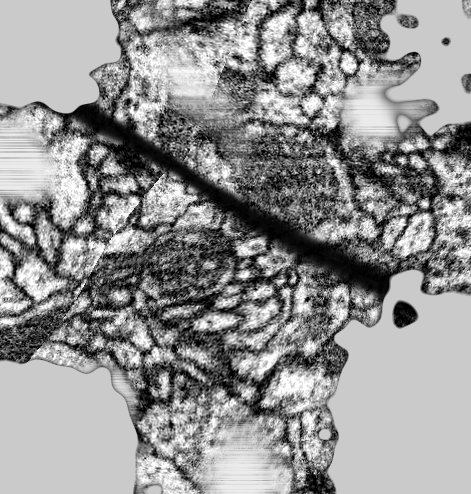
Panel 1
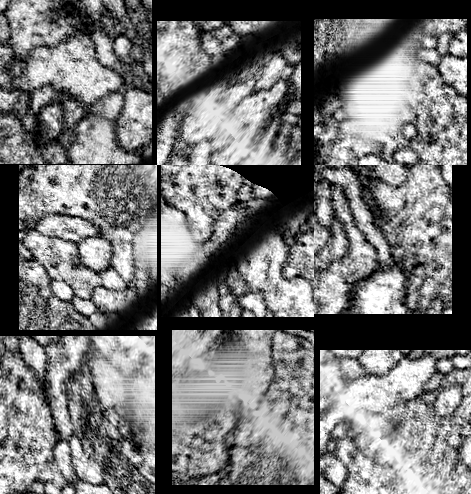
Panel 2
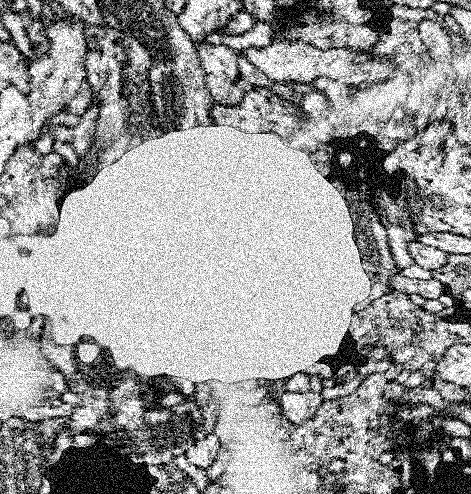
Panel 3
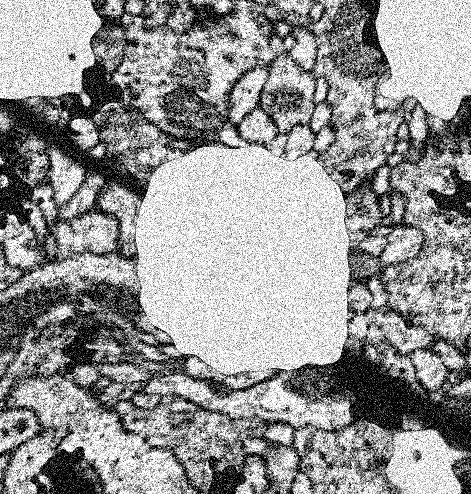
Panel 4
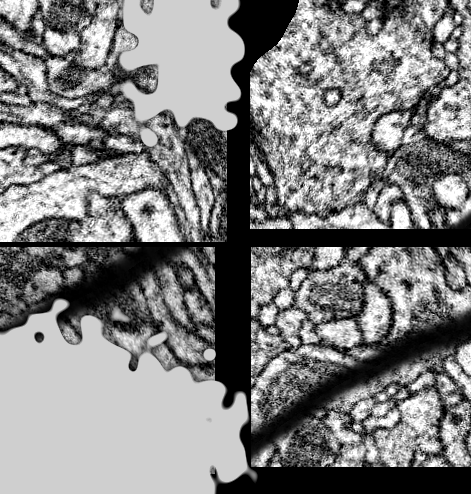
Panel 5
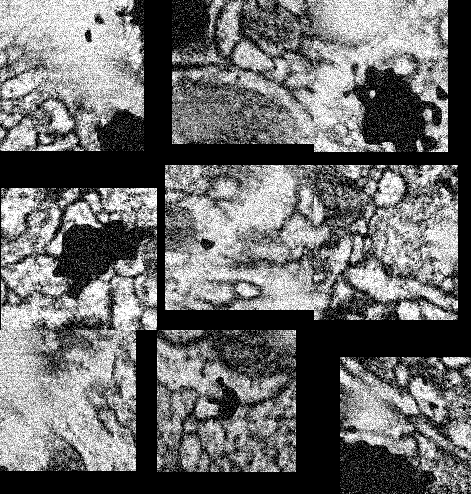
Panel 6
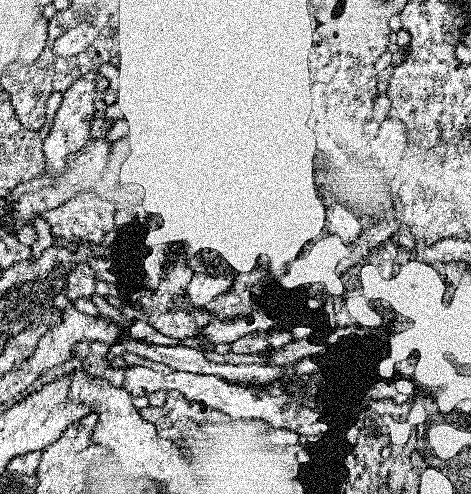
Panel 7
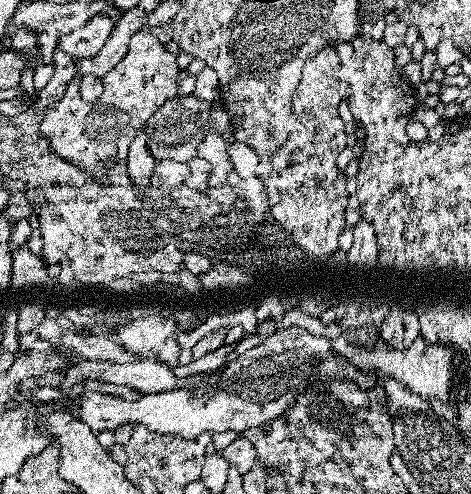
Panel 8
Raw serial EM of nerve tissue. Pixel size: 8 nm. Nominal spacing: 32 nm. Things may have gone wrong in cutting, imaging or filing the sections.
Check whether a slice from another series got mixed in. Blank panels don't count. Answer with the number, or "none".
none

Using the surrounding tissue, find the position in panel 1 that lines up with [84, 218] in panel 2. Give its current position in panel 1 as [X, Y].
[255, 60]

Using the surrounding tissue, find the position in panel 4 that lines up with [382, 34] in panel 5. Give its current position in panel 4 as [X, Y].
[470, 160]

